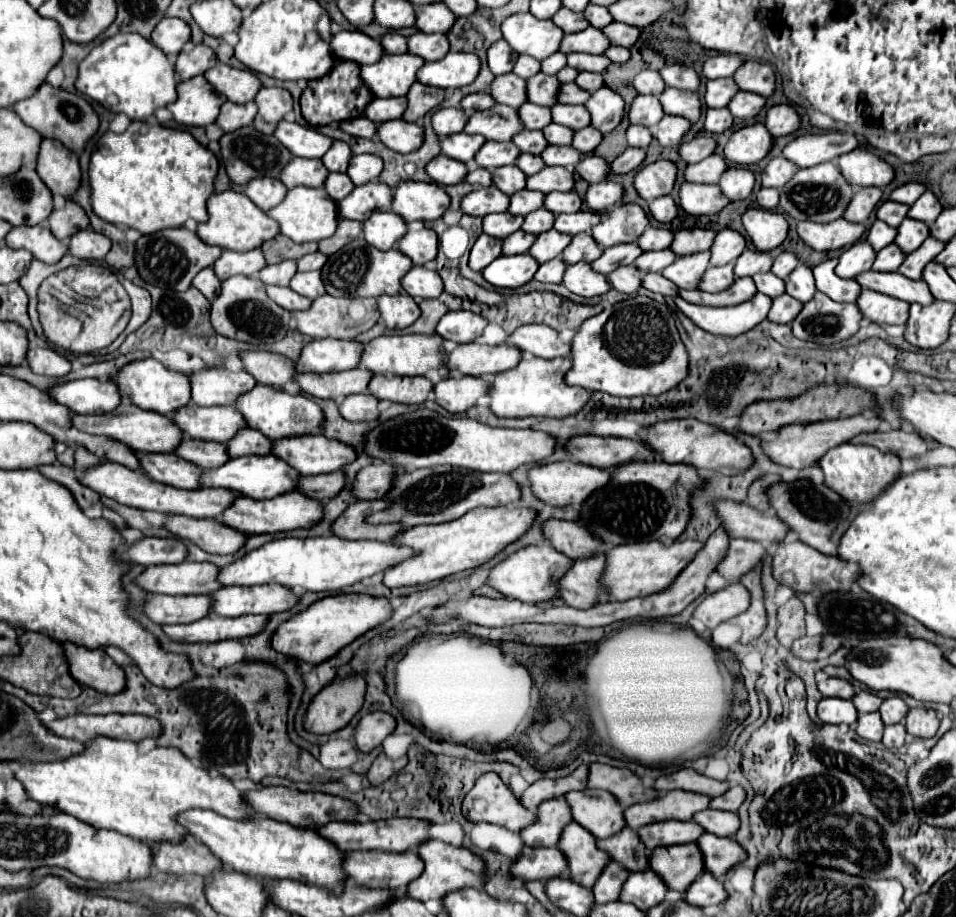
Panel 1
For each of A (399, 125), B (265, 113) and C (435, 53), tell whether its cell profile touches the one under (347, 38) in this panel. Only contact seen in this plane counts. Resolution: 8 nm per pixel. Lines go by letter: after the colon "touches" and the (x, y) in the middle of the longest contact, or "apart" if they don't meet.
A: apart
B: apart
C: apart

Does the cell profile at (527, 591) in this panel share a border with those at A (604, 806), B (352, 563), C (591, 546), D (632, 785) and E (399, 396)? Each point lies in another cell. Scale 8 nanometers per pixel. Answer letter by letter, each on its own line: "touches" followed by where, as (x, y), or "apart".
A: apart
B: apart
C: touches (558, 550)
D: apart
E: apart

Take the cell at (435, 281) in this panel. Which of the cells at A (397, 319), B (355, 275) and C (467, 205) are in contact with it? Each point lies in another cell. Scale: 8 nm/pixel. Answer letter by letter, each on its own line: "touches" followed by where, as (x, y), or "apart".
A: touches (409, 294)
B: touches (403, 276)
C: apart

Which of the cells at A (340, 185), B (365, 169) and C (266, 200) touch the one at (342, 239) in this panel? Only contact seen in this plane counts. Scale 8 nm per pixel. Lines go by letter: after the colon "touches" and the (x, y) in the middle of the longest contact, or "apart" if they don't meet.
A: apart
B: apart
C: apart

